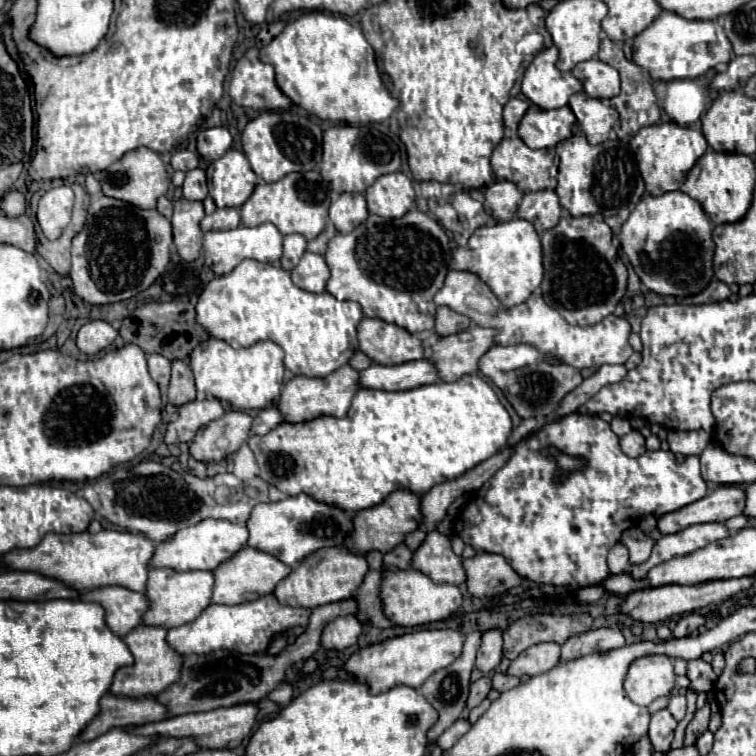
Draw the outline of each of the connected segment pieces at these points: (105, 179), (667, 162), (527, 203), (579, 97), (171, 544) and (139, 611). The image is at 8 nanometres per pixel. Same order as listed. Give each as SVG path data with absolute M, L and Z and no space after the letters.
M143 146L127 152L127 156L123 156L115 164L111 164L111 168L107 168L107 170L95 174L95 176L101 182L105 196L119 198L119 200L129 202L137 208L155 208L157 198L163 196L169 188L169 178L167 178L167 170L165 170L163 160L159 158L157 152L143 148Z
M665 122L665 124L653 124L653 126L641 128L633 136L631 146L637 146L635 158L637 158L637 164L639 164L639 172L645 180L647 192L653 194L653 196L659 196L663 192L679 190L687 172L705 154L707 140L705 140L701 130L679 126L675 122Z
M539 190L539 192L527 192L523 196L523 202L519 204L517 216L523 220L529 220L539 234L551 230L559 218L561 218L561 204L553 190Z
M585 92L573 94L569 100L569 106L571 106L573 114L577 116L577 122L591 144L605 142L609 138L613 124L619 118L615 108L611 108L609 104L605 104L597 98L587 96Z
M201 520L199 524L193 524L191 528L183 528L183 532L177 532L173 540L159 542L159 548L155 548L155 560L151 560L153 566L161 568L175 568L179 572L185 570L215 570L219 564L233 558L241 548L247 546L249 530L243 524L235 524L229 520Z
M123 586L95 588L91 592L85 592L81 600L99 602L107 612L107 626L117 636L127 636L133 628L137 628L143 622L143 614L149 608L149 600L143 592L133 592Z

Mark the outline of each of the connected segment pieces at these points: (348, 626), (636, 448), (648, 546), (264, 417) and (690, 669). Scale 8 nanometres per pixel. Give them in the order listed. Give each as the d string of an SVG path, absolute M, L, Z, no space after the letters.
M341 616L335 618L327 628L323 628L321 648L325 650L345 650L353 646L361 634L363 624L357 616Z
M633 430L631 434L625 434L621 438L621 448L627 456L641 456L647 448L645 448L645 438L641 432Z
M637 526L627 528L621 536L621 542L629 548L629 562L631 564L641 564L651 556L651 550L655 546L655 540L647 534L643 534Z
M277 406L265 408L255 416L255 424L251 428L251 434L267 434L267 432L275 430L283 420L285 420L285 414Z
M691 660L687 664L687 676L691 680L691 688L697 692L709 692L713 688L713 680L717 678L711 664L705 660Z

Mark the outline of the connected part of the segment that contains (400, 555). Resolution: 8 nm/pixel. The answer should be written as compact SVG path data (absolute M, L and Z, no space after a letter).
M399 544L395 550L385 554L385 566L389 568L407 570L411 566L411 560L413 560L413 550L409 550L407 544Z

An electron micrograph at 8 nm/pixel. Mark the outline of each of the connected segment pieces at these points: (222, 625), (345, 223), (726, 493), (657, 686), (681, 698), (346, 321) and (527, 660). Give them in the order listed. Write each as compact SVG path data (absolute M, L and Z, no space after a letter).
M273 594L235 606L211 604L193 622L179 628L171 628L167 634L167 642L183 656L207 654L215 650L237 650L243 654L259 654L269 648L269 644L277 634L287 632L289 628L295 626L307 626L309 616L311 616L309 608L291 608L287 604L281 604Z
M341 194L329 206L329 220L341 234L353 232L367 218L367 206L363 194Z
M717 486L711 494L695 504L687 504L679 512L661 516L657 528L661 534L675 534L687 526L703 522L725 522L745 510L745 490L739 486Z
M643 656L635 660L627 672L627 696L639 706L649 706L653 700L673 692L675 678L669 656Z
M683 690L671 698L671 702L669 702L667 710L671 712L671 716L673 716L677 722L679 722L679 720L683 720L685 710L687 710L687 700L685 700L685 692L683 692Z
M243 260L235 266L233 272L211 280L201 292L195 308L199 324L203 324L211 336L227 340L227 344L231 344L233 348L245 348L263 340L271 340L283 348L285 366L293 374L309 378L325 378L353 358L353 354L359 350L357 326L365 318L363 308L357 302L339 302L329 292L313 294L301 290L291 282L287 270L275 268L271 264L261 264L257 260Z
M535 644L521 652L509 666L507 674L511 676L535 676L555 668L561 662L561 646L559 644Z

